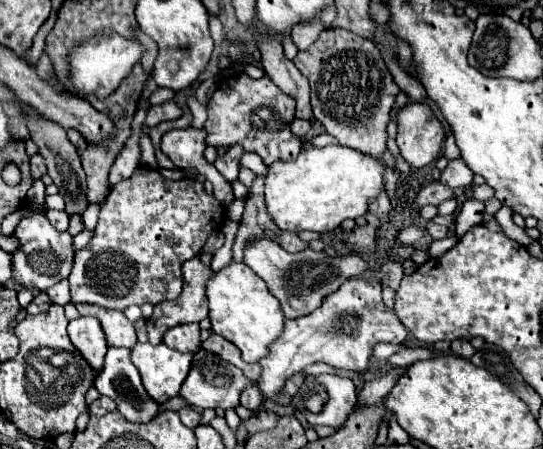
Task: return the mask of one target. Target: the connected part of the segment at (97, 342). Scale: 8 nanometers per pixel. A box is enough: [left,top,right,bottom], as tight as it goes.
[68,316,106,376]

